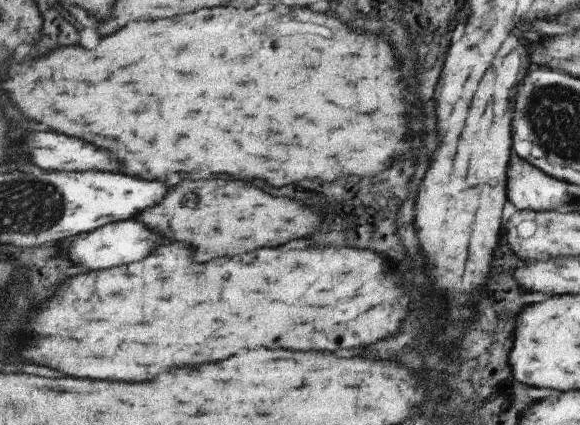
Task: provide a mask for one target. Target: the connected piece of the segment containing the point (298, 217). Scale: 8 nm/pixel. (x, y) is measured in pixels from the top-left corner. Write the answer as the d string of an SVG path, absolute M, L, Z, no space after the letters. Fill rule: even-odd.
M223 178L197 180L191 182L189 188L179 188L179 184L171 186L163 202L141 212L137 220L145 222L163 238L169 236L171 240L193 246L197 262L207 262L215 256L229 258L235 254L253 252L261 246L279 246L289 240L305 238L321 222L319 212L311 210L309 206L301 206L289 198L273 198L251 184ZM163 208L167 208L167 226L173 234L163 234Z

